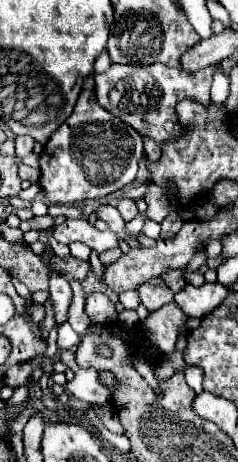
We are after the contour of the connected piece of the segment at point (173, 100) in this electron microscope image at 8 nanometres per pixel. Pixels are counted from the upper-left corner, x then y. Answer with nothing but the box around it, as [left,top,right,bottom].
[94,63,214,143]

